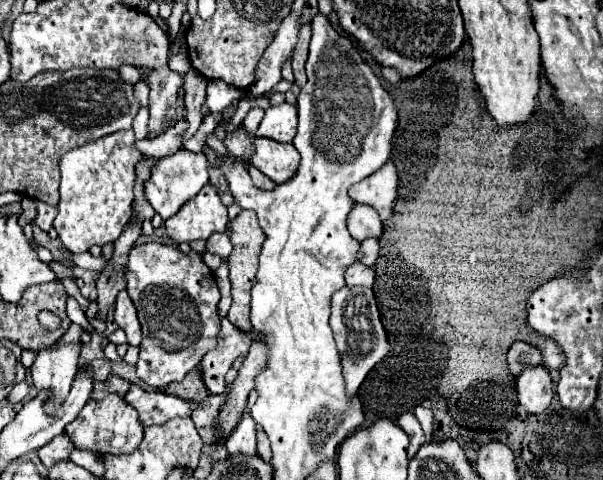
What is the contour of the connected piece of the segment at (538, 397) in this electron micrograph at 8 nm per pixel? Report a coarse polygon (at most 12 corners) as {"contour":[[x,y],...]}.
{"contour":[[530,367],[516,379],[520,405],[542,413],[552,397],[546,367]]}

